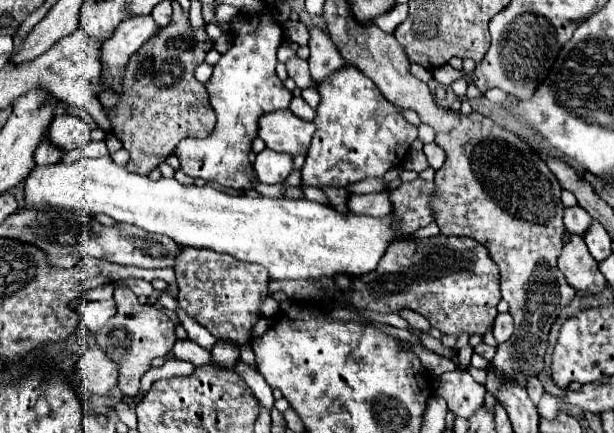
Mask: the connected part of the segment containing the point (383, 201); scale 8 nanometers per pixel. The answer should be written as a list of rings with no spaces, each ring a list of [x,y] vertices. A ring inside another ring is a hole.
[[[381,191],[381,193],[367,193],[367,195],[351,195],[349,209],[353,213],[379,217],[379,215],[389,215],[393,211],[393,205],[391,205],[389,193]]]

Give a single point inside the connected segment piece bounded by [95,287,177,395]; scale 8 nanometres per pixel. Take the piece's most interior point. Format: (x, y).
(138, 333)

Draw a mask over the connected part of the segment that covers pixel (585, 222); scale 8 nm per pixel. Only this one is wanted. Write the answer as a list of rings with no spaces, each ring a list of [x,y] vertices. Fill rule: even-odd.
[[[575,205],[575,207],[565,209],[565,213],[563,213],[563,223],[565,223],[565,229],[567,229],[569,233],[583,235],[583,233],[587,231],[587,227],[591,225],[591,215],[587,215],[587,211],[583,211],[583,207]]]

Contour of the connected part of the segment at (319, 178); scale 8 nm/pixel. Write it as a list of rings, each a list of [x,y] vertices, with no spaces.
[[[343,67],[335,71],[335,75],[327,77],[323,85],[319,87],[321,103],[317,107],[315,125],[317,131],[313,135],[313,143],[307,151],[307,159],[303,165],[303,185],[331,185],[331,187],[347,187],[351,183],[369,179],[369,177],[381,177],[385,171],[403,165],[407,159],[407,153],[411,149],[411,143],[417,139],[417,127],[407,123],[401,117],[401,109],[389,103],[377,89],[377,85],[367,79],[357,67]]]

